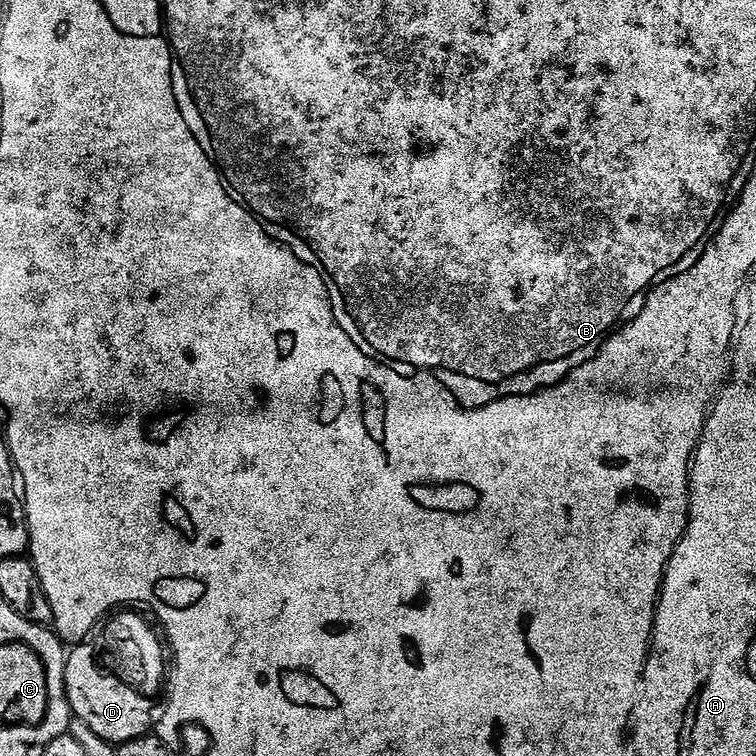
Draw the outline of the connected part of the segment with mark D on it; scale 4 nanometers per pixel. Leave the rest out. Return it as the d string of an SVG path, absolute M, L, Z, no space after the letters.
M88 642L75 645L64 662L64 689L73 717L85 721L94 734L113 746L144 739L154 728L153 701L131 689L111 671L103 672L96 665L96 652L90 645Z

